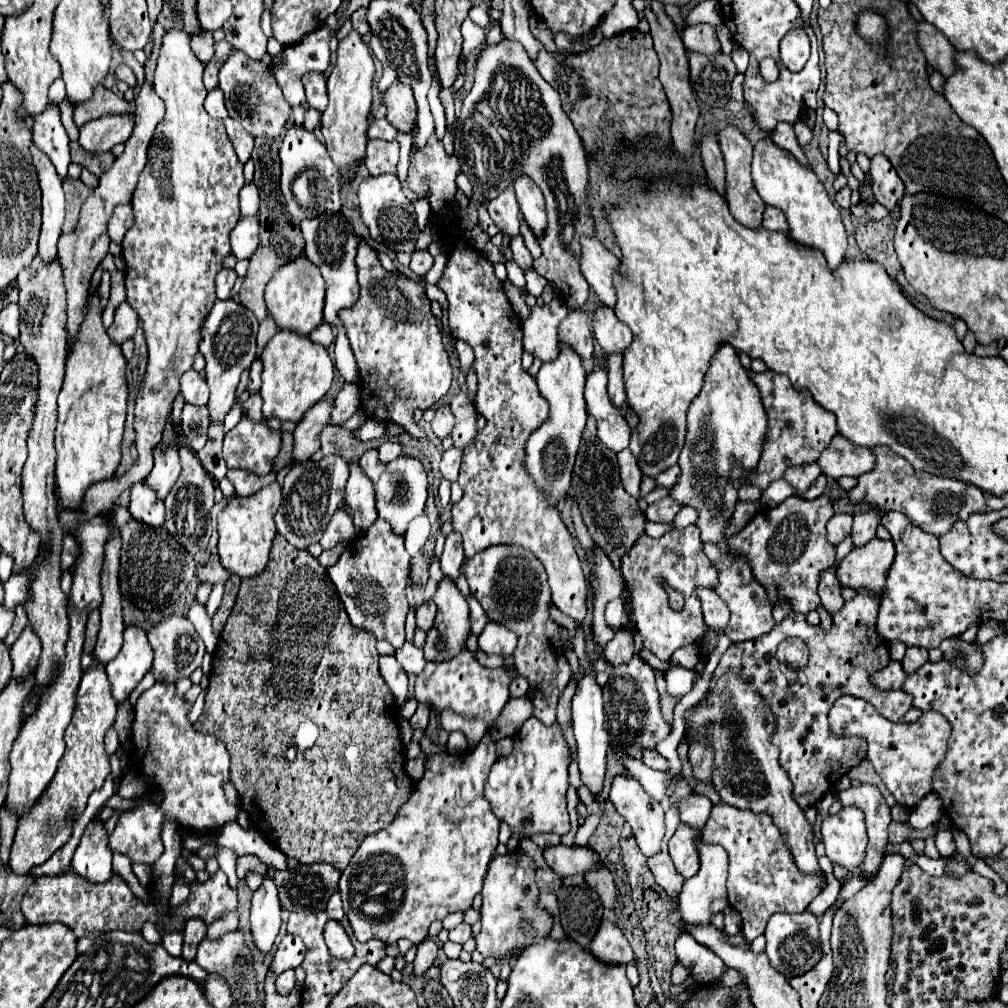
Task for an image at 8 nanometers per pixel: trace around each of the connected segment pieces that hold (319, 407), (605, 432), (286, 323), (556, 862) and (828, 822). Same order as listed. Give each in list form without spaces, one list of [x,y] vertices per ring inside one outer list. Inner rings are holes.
[[[324,398],[314,408],[310,408],[304,420],[294,430],[294,450],[292,464],[308,462],[310,456],[320,448],[320,432],[328,424],[328,416],[332,412],[332,400]]]
[[[600,368],[588,376],[586,404],[588,404],[588,412],[598,422],[598,438],[614,452],[628,448],[628,440],[630,440],[632,430],[626,424],[622,412],[608,398],[604,368]]]
[[[298,256],[296,260],[280,266],[274,276],[270,278],[270,282],[266,284],[264,290],[266,296],[266,306],[270,316],[274,318],[274,322],[278,324],[278,328],[288,328],[288,330],[296,330],[304,336],[308,336],[316,326],[320,326],[322,322],[322,308],[324,308],[324,280],[318,272],[318,268],[314,264],[310,264],[304,256]],[[298,272],[310,274],[310,286],[302,286],[298,282]]]
[[[548,844],[544,848],[544,860],[562,878],[574,876],[574,874],[584,874],[588,870],[602,866],[600,856],[586,846],[564,846],[564,844],[552,846],[552,844]]]
[[[842,806],[836,816],[824,816],[820,832],[826,856],[836,864],[846,866],[850,872],[858,872],[868,844],[862,810],[856,806]]]

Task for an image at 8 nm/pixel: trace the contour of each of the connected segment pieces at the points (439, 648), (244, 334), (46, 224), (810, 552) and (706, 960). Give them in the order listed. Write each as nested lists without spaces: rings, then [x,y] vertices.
[[[452,580],[440,582],[434,602],[438,606],[436,622],[428,632],[424,644],[426,660],[452,660],[466,648],[466,638],[470,636],[470,614],[466,598],[460,594]]]
[[[216,300],[208,310],[202,322],[202,340],[200,354],[206,360],[206,382],[210,388],[210,422],[224,422],[224,416],[236,404],[236,386],[240,380],[240,372],[250,368],[256,358],[256,334],[258,320],[256,316],[234,300]]]
[[[34,144],[30,146],[30,152],[42,188],[42,232],[38,240],[38,256],[42,262],[52,262],[56,260],[56,242],[62,234],[64,192],[48,156],[44,156],[44,152],[40,152]]]
[[[830,496],[814,500],[784,500],[774,508],[762,508],[744,530],[730,538],[730,552],[744,554],[754,570],[756,580],[764,584],[770,600],[792,602],[792,612],[808,614],[820,604],[816,584],[822,570],[836,564],[836,546],[826,540],[826,524],[834,516]]]
[[[682,933],[679,936],[675,942],[675,950],[678,952],[678,960],[684,966],[692,968],[692,978],[700,984],[710,984],[726,972],[724,962],[716,958],[714,952],[708,952],[689,934]]]

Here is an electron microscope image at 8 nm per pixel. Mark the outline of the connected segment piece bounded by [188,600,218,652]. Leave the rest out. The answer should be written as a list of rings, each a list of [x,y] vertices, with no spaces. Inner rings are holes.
[[[194,600],[194,604],[190,606],[188,610],[188,620],[194,624],[194,628],[198,630],[200,638],[204,640],[206,644],[206,650],[208,652],[214,652],[214,648],[218,646],[218,638],[214,636],[214,630],[212,630],[212,622],[210,622],[210,616],[206,612],[206,604]]]

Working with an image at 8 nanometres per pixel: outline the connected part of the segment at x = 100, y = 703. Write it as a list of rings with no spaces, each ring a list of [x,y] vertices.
[[[94,664],[84,672],[78,688],[78,706],[74,710],[72,722],[66,728],[66,752],[60,760],[58,772],[40,794],[40,798],[26,812],[26,818],[20,816],[16,838],[10,852],[10,870],[14,874],[30,874],[34,866],[44,864],[58,848],[62,848],[70,834],[76,818],[84,812],[88,796],[94,790],[100,790],[106,776],[110,774],[110,762],[104,750],[104,734],[114,724],[116,718],[116,700],[110,692],[110,682],[106,678],[104,666]]]

